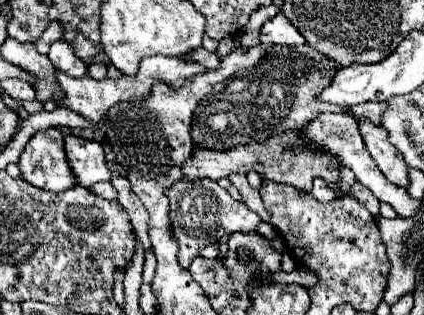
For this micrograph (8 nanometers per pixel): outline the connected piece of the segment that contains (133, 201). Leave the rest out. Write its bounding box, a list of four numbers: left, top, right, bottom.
[106,144,152,252]

